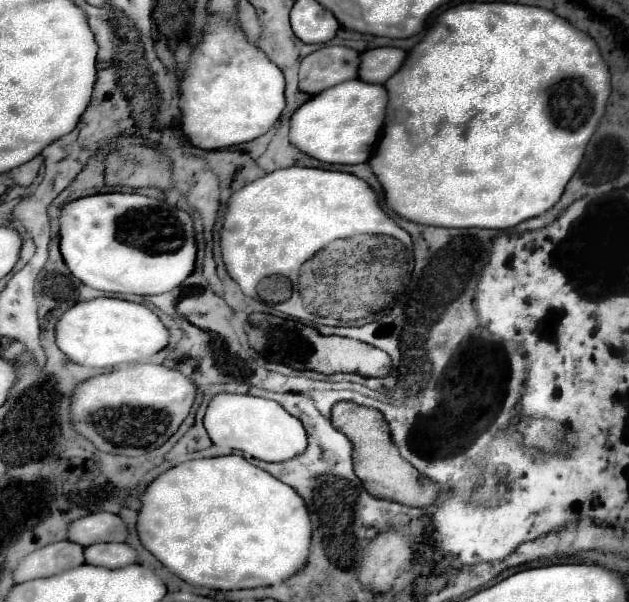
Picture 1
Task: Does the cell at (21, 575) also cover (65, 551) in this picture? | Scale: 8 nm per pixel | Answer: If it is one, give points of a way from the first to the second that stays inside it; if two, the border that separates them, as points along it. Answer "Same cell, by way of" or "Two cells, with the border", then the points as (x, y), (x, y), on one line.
Same cell, by way of (48, 570)

